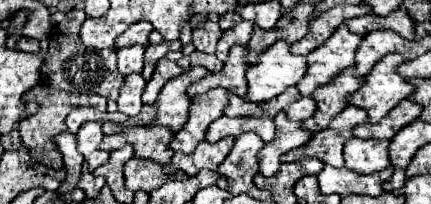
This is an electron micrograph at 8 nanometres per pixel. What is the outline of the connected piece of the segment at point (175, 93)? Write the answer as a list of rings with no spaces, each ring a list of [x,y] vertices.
[[[191,68],[185,74],[171,78],[169,84],[163,86],[163,90],[159,92],[159,98],[155,102],[157,118],[153,124],[165,126],[171,132],[179,132],[181,124],[185,124],[185,120],[187,120],[189,104],[191,104],[191,98],[185,92],[193,82],[197,82],[205,74],[207,74],[205,68]]]

